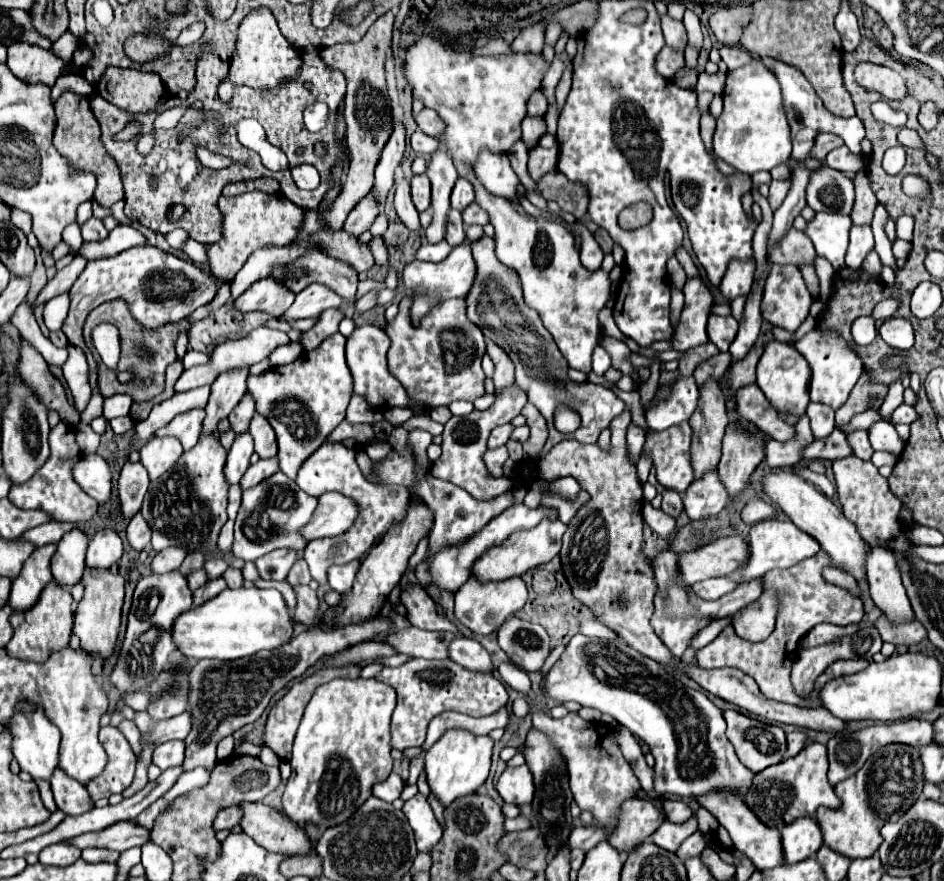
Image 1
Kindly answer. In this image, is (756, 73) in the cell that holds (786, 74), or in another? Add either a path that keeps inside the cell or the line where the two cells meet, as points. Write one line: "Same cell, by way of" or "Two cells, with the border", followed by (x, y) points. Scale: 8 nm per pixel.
Two cells, with the border (762, 59), (763, 64), (774, 73), (781, 87), (783, 110), (790, 126), (791, 144), (793, 147), (791, 154)

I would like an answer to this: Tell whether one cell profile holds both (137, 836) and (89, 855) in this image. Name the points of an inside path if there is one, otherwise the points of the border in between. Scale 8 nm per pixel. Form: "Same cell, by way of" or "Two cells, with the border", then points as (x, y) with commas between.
Two cells, with the border (81, 850), (89, 848), (98, 848), (121, 852)

